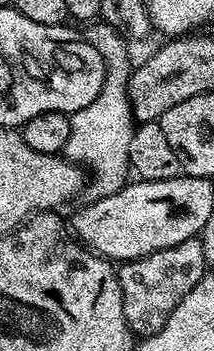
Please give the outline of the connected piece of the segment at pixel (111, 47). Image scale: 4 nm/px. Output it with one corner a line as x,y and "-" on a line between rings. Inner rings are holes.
89,24
84,27
83,37
99,52
105,61
103,88
87,108
75,112
69,119
71,136
63,151
64,157
74,164
86,166
93,173
93,183
89,186
89,198
106,198
119,192
127,185
130,177
129,145
135,129
133,110
129,107
129,50
113,26

